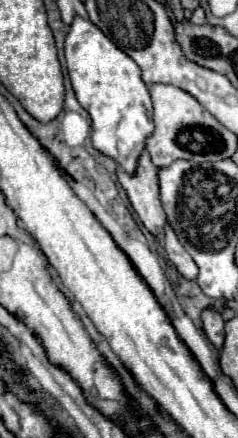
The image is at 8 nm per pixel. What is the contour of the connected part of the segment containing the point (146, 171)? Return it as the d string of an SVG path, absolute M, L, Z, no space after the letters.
M144 150L144 154L140 154L136 174L128 174L124 170L118 170L118 182L126 190L132 208L136 210L138 218L148 228L148 232L154 234L158 240L162 240L166 214L164 214L160 198L158 198L156 172L158 172L156 166L150 162L148 152Z

